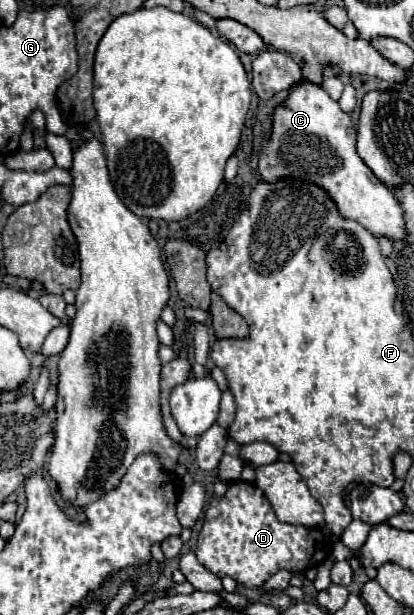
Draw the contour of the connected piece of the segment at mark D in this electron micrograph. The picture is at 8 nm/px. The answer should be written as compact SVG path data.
M236 480L228 484L226 496L212 496L198 536L196 558L216 576L232 576L238 584L252 588L264 584L282 568L306 570L306 566L322 562L328 556L328 540L320 534L310 536L314 532L318 530L278 522L262 490L256 484Z

